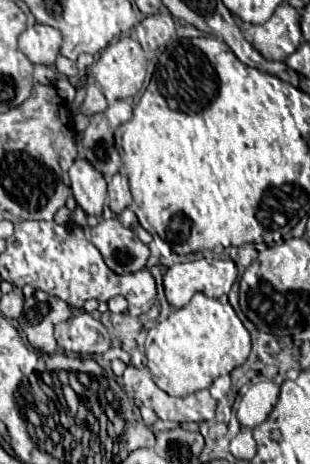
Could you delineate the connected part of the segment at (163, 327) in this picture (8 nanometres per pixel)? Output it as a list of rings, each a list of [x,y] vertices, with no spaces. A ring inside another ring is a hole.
[[[202,293],[192,301],[168,315],[146,337],[146,359],[154,383],[172,397],[186,397],[190,393],[208,389],[220,375],[228,375],[234,367],[242,365],[251,352],[251,336],[242,325],[234,309],[218,299]]]

